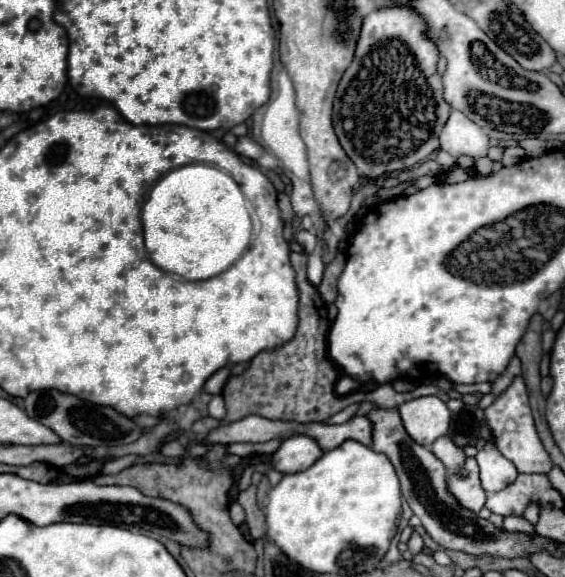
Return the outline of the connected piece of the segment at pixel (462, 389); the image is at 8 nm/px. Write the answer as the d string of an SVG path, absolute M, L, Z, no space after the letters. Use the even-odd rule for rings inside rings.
M452 383L454 391L458 393L490 393L490 383L472 383L472 385L462 385L462 383Z

